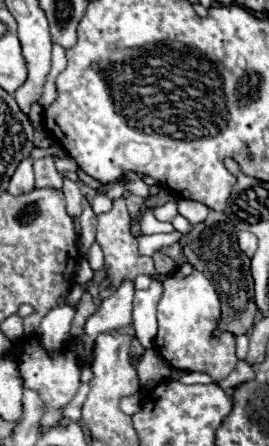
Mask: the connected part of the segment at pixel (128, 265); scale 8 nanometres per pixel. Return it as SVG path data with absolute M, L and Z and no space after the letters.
M125 198L113 200L113 208L99 216L97 244L101 246L103 256L105 256L105 280L99 286L99 300L109 298L125 280L135 280L139 274L145 274L149 278L157 276L153 258L139 254L137 238L129 230L129 212L127 212L127 206L125 206Z

